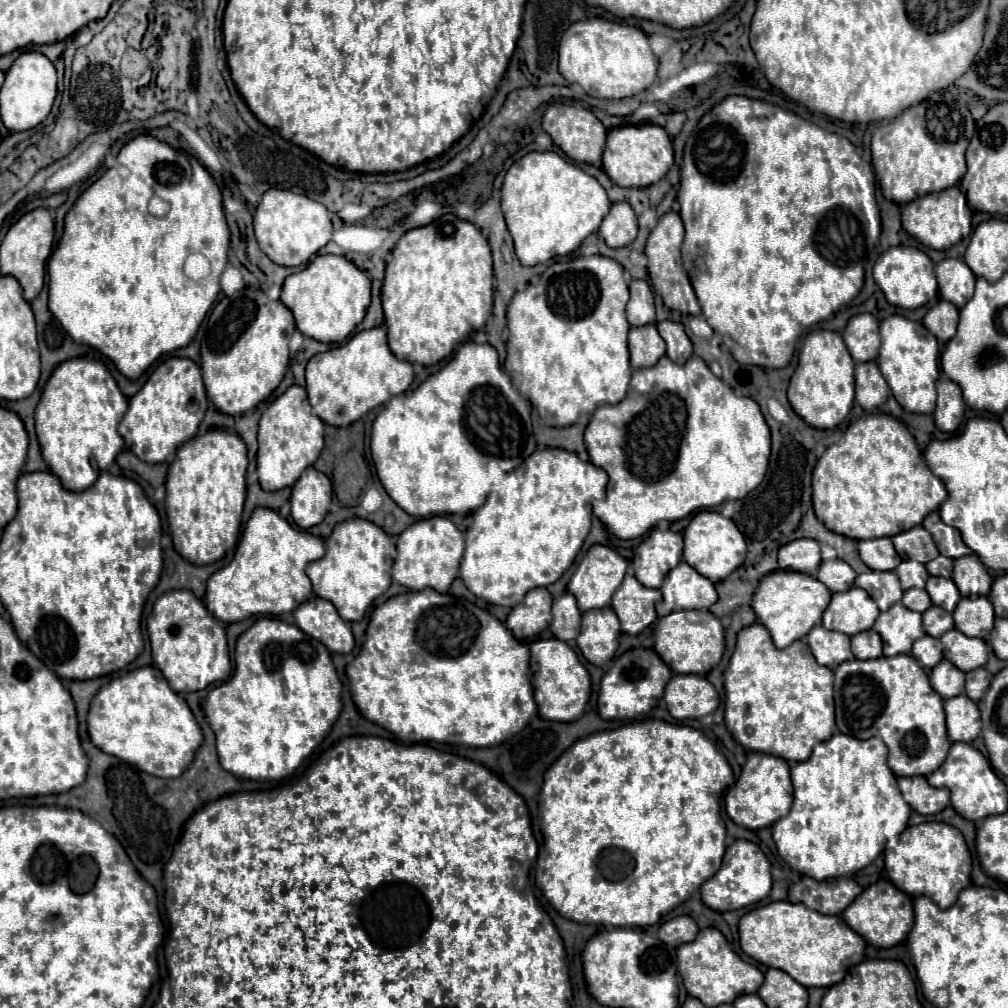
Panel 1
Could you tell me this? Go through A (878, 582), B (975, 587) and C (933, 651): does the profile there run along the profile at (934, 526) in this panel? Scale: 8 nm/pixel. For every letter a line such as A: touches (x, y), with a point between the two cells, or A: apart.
A: apart
B: touches (962, 556)
C: apart

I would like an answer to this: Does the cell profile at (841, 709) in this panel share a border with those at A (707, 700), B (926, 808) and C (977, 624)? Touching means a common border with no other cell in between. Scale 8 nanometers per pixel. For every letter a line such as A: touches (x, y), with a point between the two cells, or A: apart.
A: apart
B: touches (912, 775)
C: apart

